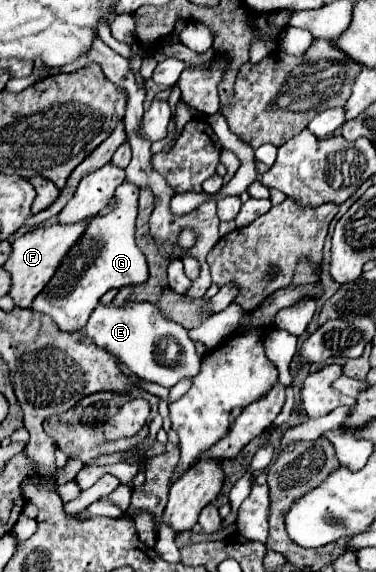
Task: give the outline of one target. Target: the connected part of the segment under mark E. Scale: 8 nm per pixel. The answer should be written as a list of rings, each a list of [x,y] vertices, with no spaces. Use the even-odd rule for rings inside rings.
[[[128,302],[122,308],[108,304],[98,304],[96,310],[90,314],[86,324],[86,334],[106,352],[118,356],[138,378],[156,382],[164,388],[172,388],[184,378],[194,378],[196,372],[200,372],[200,356],[196,354],[194,342],[188,338],[188,330],[182,328],[176,322],[166,320],[156,304],[150,302]],[[174,338],[180,344],[180,362],[174,366],[168,366],[156,358],[156,348],[160,340]],[[184,356],[184,358],[182,358]]]

